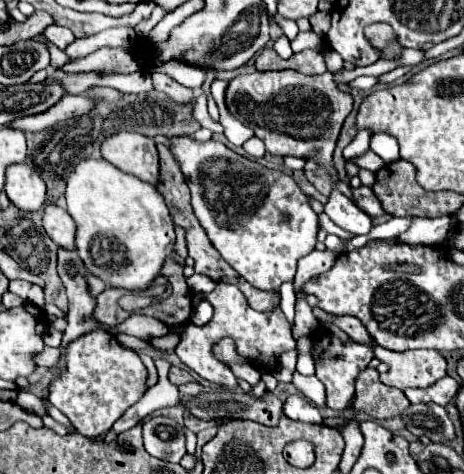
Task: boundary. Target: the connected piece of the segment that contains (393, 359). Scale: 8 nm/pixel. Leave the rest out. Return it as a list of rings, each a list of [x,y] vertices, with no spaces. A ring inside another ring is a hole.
[[[374,344],[374,357],[390,366],[388,374],[382,374],[380,382],[400,390],[406,388],[426,388],[438,378],[446,376],[446,360],[436,350],[410,350],[410,352],[392,352]]]

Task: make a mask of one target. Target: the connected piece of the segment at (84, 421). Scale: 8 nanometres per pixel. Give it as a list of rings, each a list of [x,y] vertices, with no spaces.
[[[92,330],[66,348],[64,370],[52,378],[48,400],[72,422],[72,426],[86,438],[106,434],[112,424],[146,392],[148,372],[134,350],[116,342],[104,330]]]

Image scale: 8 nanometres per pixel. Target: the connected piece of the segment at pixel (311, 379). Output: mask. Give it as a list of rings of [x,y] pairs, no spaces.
[[[294,372],[294,380],[292,384],[310,400],[318,406],[318,388],[324,388],[322,382],[316,376],[302,376],[298,372]]]

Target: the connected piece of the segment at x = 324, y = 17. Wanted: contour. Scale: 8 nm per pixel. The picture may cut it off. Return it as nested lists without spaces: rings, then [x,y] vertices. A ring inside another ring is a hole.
[[[316,12],[308,20],[310,20],[314,32],[324,32],[330,28],[330,14],[328,12]]]

